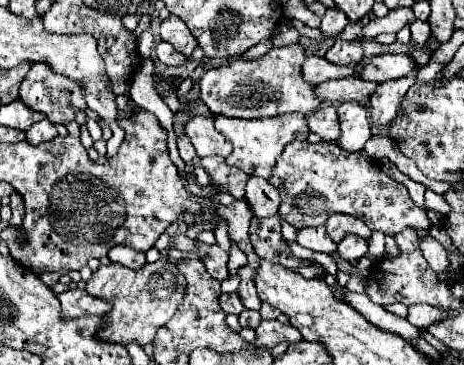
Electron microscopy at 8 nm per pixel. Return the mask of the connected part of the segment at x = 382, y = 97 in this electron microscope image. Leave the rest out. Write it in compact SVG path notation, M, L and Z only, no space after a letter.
M414 68L414 72L398 80L386 80L376 86L374 94L370 96L370 118L374 128L384 130L390 126L390 120L396 116L402 96L416 82L416 74L418 74L418 68Z

